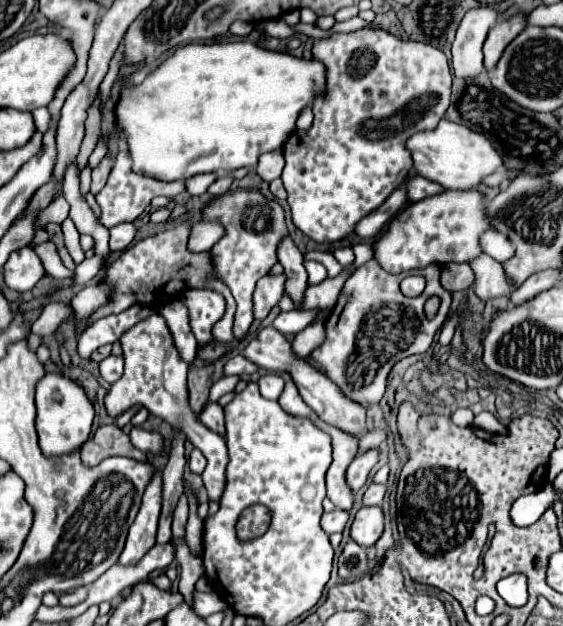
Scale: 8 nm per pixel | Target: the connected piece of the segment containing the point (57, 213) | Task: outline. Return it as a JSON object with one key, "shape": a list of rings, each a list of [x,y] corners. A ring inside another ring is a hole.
{"shape":[[[58,197],[54,203],[50,203],[40,215],[38,215],[38,225],[40,227],[46,227],[48,223],[62,223],[66,217],[68,217],[68,209],[70,205],[66,203],[64,197]]]}

